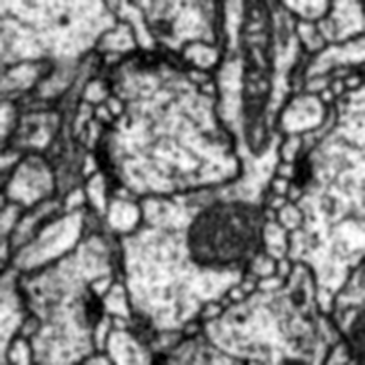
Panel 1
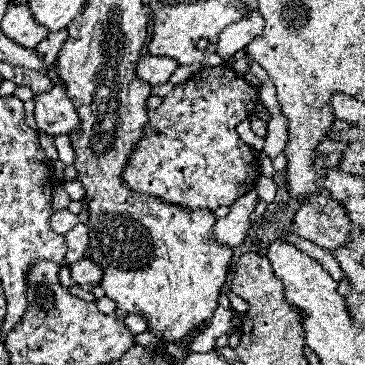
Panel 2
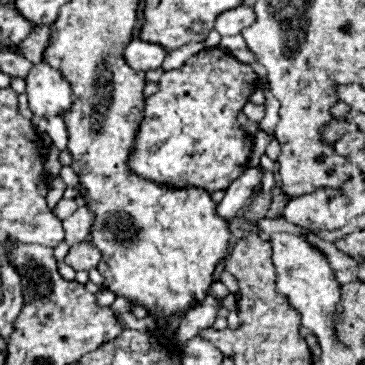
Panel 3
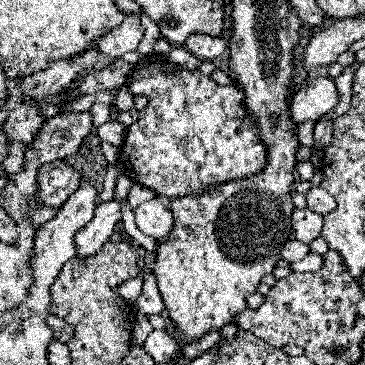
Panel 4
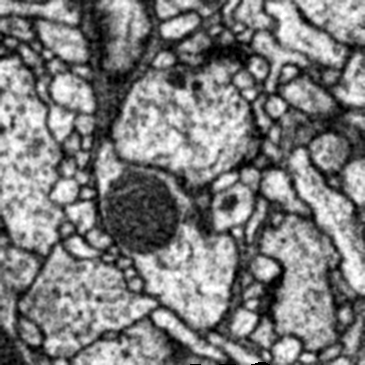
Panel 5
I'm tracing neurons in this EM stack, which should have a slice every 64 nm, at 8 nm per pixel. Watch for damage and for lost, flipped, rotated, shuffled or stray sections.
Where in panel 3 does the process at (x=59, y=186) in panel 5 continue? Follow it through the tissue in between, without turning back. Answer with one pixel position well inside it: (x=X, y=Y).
(x=64, y=209)

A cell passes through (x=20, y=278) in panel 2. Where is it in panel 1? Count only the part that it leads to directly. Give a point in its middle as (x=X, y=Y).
(x=348, y=198)

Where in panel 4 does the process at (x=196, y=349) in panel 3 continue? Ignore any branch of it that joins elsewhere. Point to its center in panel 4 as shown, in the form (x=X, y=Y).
(x=161, y=348)

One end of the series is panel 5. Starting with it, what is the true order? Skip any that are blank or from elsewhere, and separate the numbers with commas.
5, 4, 1, 2, 3

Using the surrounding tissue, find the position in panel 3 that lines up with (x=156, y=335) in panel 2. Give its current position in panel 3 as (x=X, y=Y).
(x=155, y=321)

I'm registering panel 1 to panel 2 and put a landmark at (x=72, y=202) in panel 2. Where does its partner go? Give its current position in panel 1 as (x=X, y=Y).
(x=280, y=196)

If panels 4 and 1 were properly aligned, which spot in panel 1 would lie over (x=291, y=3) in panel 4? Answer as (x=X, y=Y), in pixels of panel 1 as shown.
(x=286, y=20)

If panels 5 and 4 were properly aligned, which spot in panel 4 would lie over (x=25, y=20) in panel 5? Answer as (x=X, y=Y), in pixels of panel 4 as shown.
(x=354, y=30)

